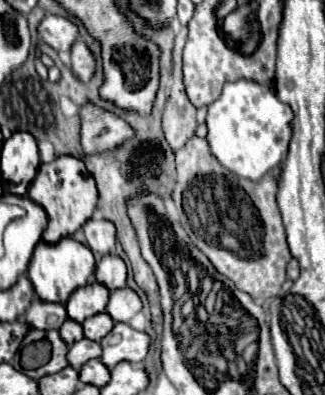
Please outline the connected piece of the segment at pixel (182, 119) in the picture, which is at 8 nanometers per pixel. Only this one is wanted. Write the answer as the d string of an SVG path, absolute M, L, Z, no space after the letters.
M181 27L181 31L175 37L175 49L173 49L173 85L171 95L167 99L165 111L163 111L163 133L173 149L181 149L193 135L195 135L195 107L185 95L183 77L181 77L181 51L187 41L187 27Z

